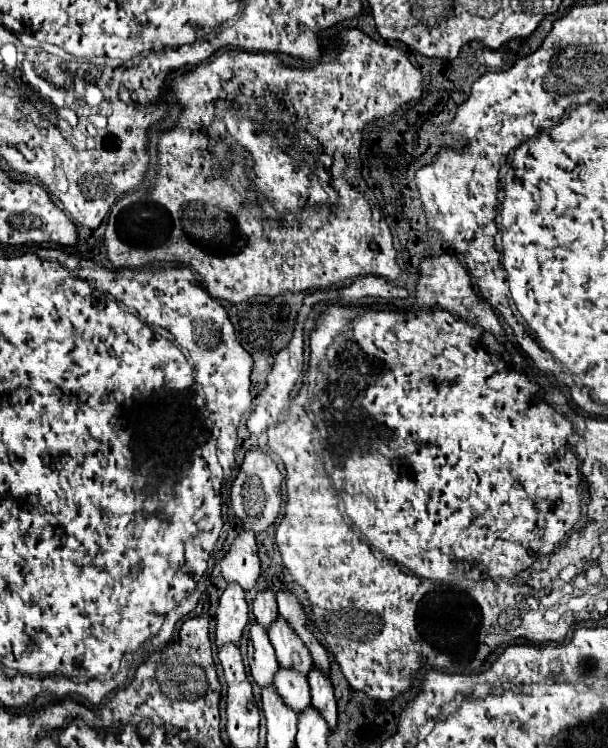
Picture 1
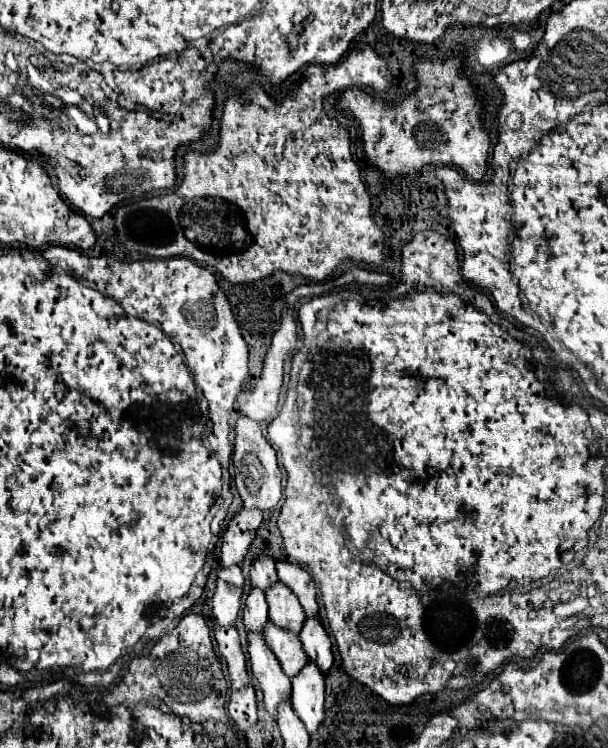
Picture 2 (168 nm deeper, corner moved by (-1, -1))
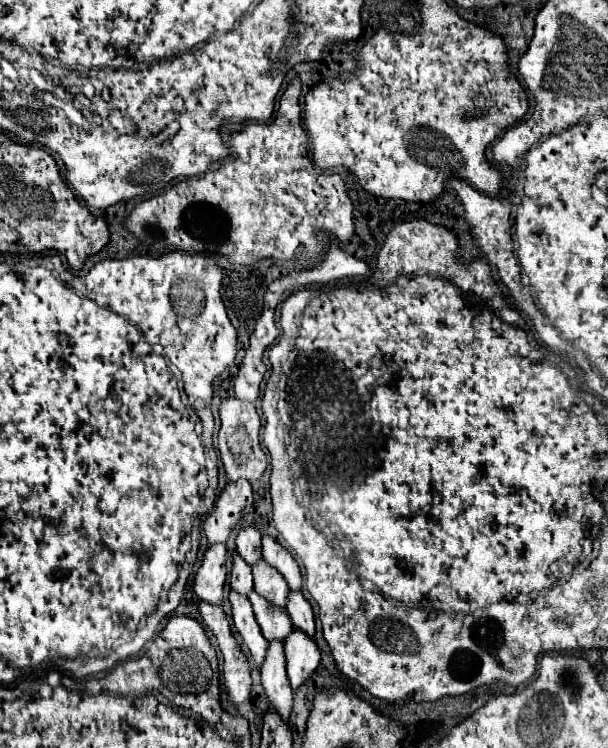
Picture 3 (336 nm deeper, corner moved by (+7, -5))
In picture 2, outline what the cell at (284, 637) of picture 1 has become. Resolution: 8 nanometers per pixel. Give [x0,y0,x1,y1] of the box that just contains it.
[267,583,305,635]

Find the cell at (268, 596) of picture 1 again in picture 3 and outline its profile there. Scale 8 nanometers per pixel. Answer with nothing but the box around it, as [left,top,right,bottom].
[237,527,261,565]

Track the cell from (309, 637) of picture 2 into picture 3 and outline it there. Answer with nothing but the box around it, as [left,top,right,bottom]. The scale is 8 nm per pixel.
[287,591,315,635]

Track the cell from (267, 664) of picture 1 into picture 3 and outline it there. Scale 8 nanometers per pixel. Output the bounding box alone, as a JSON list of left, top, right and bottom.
[229,551,253,595]

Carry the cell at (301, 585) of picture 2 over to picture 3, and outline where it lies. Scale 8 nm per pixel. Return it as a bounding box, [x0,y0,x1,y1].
[263,533,301,591]

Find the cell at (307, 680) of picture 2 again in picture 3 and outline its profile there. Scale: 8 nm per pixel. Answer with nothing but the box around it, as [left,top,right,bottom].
[285,627,321,689]

